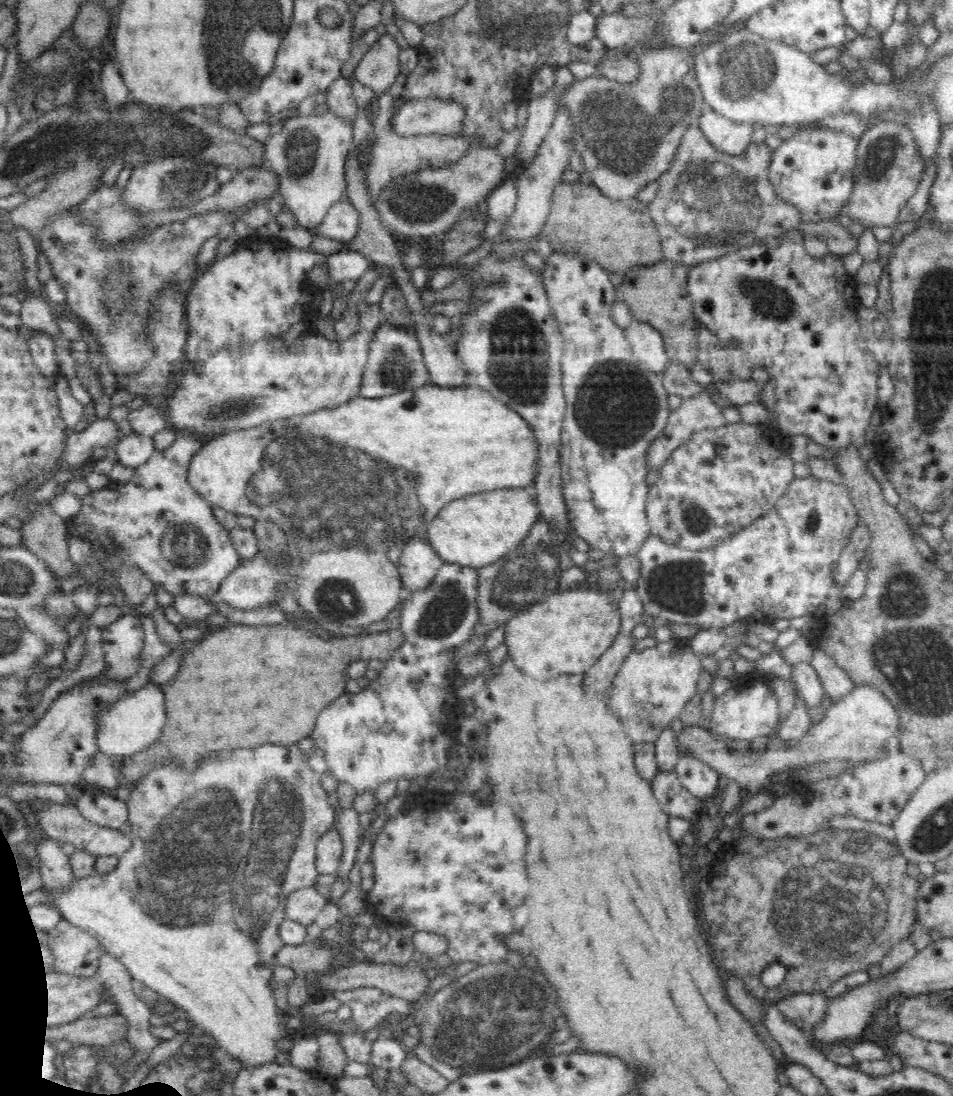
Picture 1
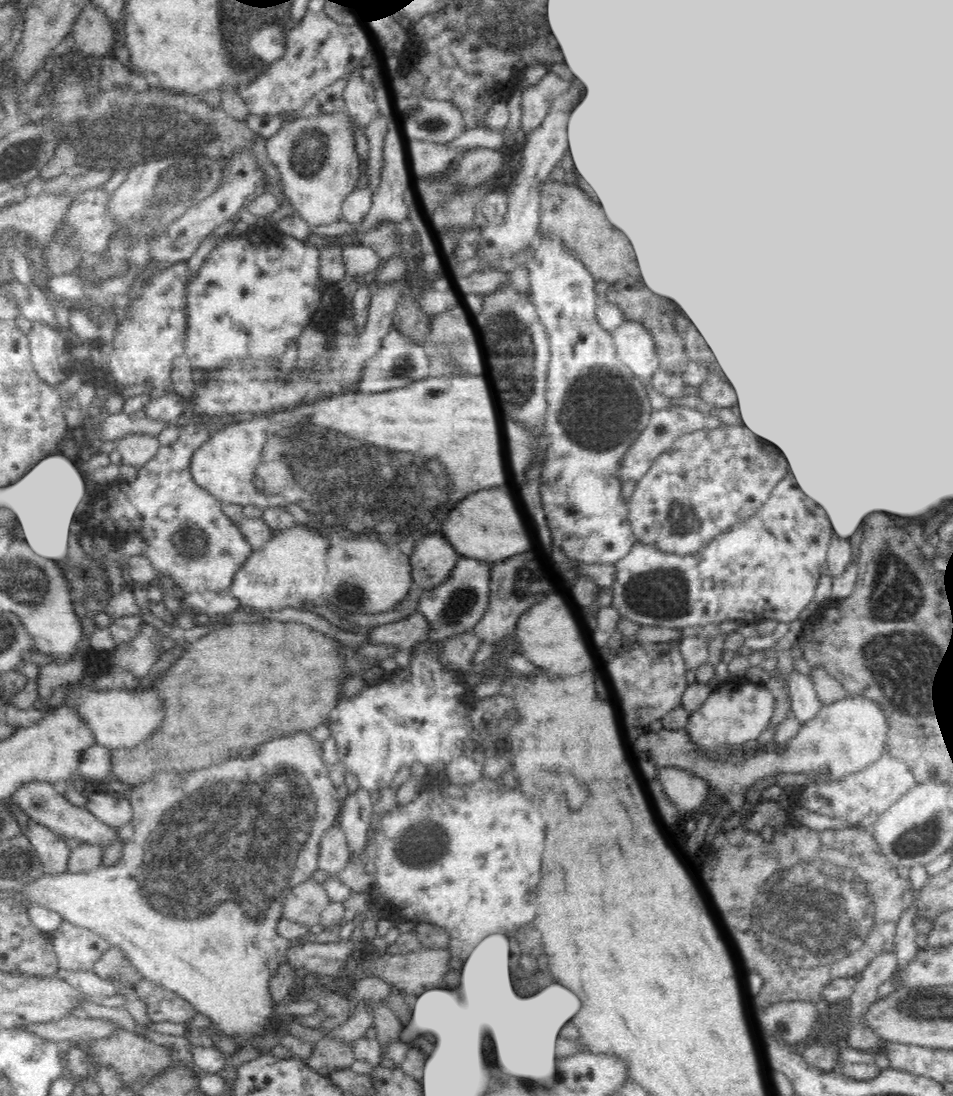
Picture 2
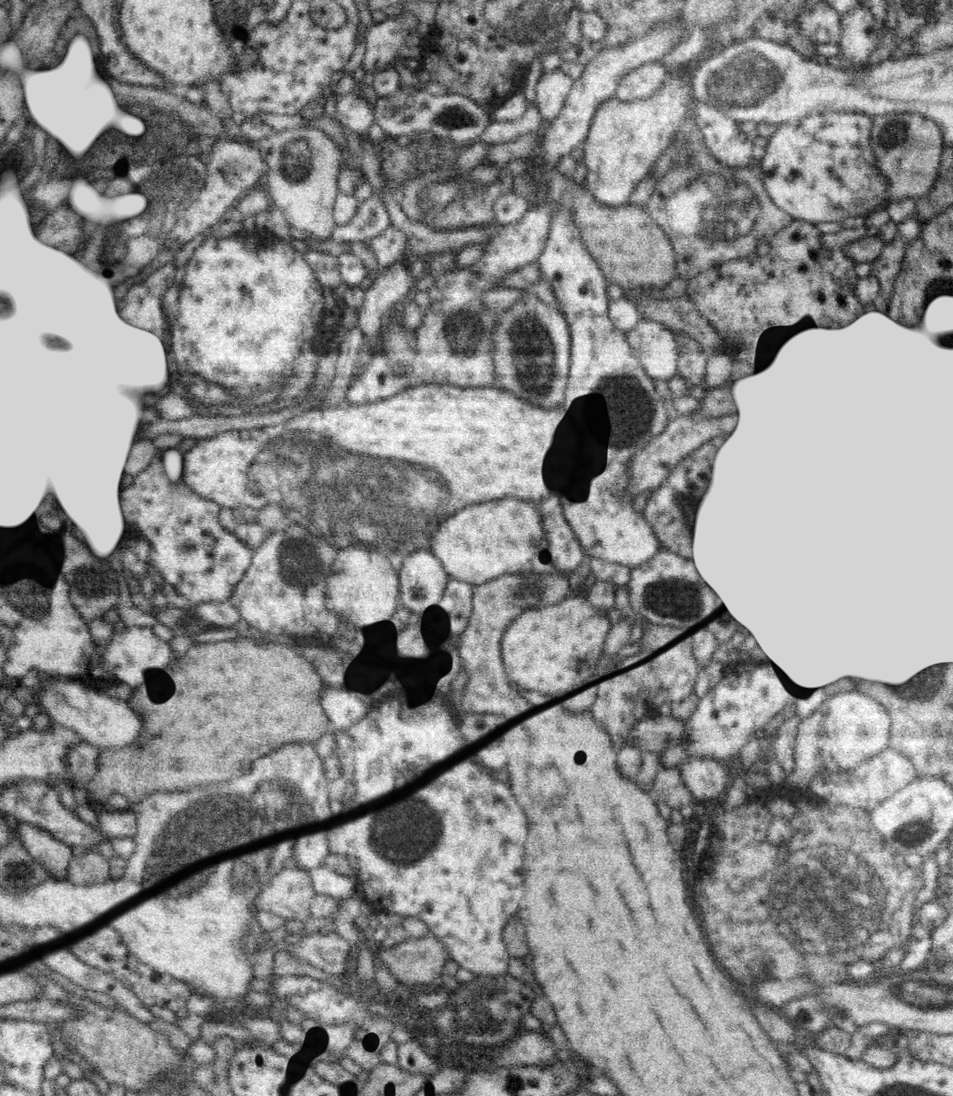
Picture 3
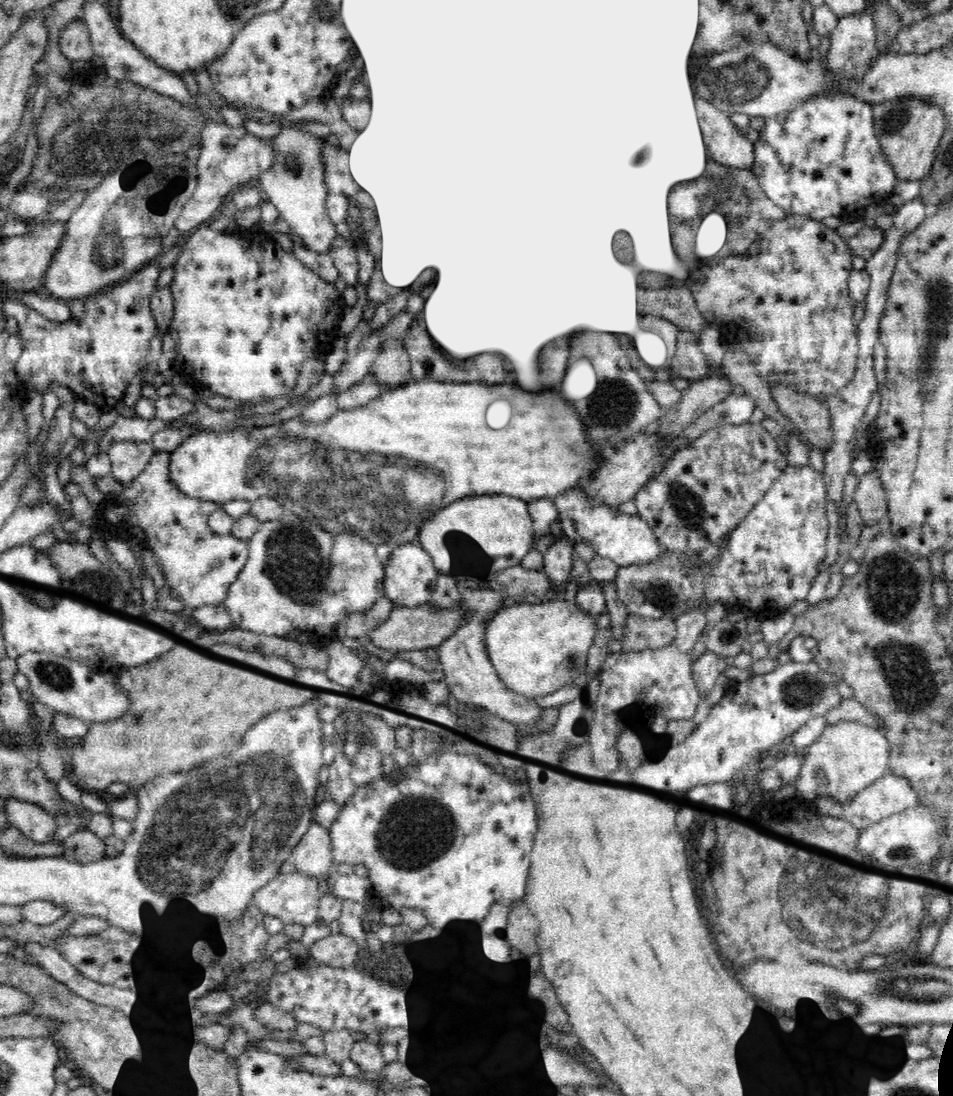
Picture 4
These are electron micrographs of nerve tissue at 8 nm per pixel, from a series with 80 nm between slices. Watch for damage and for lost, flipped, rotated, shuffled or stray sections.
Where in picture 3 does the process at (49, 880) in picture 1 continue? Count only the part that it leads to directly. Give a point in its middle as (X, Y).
(45, 849)

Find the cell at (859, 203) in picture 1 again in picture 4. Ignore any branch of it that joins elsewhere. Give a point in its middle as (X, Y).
(910, 129)

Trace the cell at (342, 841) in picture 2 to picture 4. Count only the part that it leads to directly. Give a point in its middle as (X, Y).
(313, 855)

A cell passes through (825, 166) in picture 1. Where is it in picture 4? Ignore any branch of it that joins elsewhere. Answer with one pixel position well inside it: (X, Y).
(822, 161)

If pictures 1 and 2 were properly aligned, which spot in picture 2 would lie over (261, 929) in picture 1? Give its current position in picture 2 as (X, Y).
(266, 927)

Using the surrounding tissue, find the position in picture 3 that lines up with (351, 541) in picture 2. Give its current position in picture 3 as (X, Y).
(345, 558)

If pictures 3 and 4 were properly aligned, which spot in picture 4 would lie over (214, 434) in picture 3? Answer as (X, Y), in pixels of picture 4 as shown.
(209, 435)

